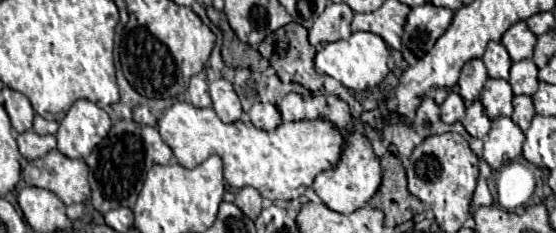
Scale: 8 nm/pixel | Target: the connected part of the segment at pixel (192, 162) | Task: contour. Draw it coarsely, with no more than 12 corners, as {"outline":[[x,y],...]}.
{"outline":[[175,102],[157,128],[183,168],[217,154],[231,188],[299,198],[339,162],[325,120],[273,132]]}

